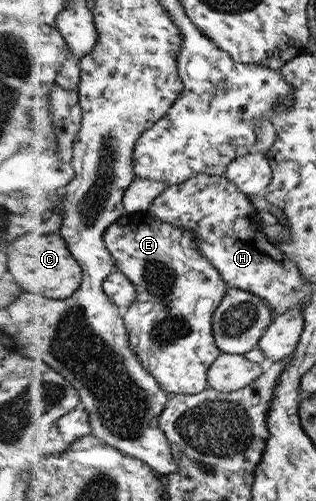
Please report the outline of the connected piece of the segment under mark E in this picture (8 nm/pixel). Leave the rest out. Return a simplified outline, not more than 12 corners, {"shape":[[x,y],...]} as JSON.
{"shape":[[150,211],[107,230],[139,288],[131,344],[166,391],[210,388],[230,284]]}

